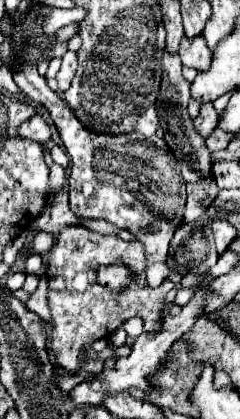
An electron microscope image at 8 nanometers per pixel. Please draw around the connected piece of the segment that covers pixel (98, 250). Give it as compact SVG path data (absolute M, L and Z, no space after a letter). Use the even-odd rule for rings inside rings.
M67 226L47 254L47 271L49 279L49 310L51 310L51 350L55 354L55 360L61 368L67 372L95 372L99 374L103 370L103 361L99 354L91 351L91 344L99 338L109 338L125 320L139 316L145 322L145 332L159 330L161 322L161 310L165 308L165 296L174 284L165 280L157 290L143 288L135 280L131 280L125 290L113 292L97 282L97 268L109 266L109 264L123 264L131 270L131 276L135 278L147 268L145 252L139 242L125 242L119 236L103 236L99 232L91 232L83 226ZM80 350L87 351L86 357L80 357ZM92 362L93 364L89 364Z

